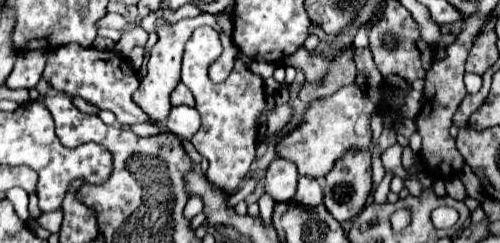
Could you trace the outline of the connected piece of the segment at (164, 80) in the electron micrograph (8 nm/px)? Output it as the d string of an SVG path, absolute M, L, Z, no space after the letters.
M152 48L148 72L134 92L134 102L148 114L149 121L165 124L170 114L170 94L180 82L184 48Z

